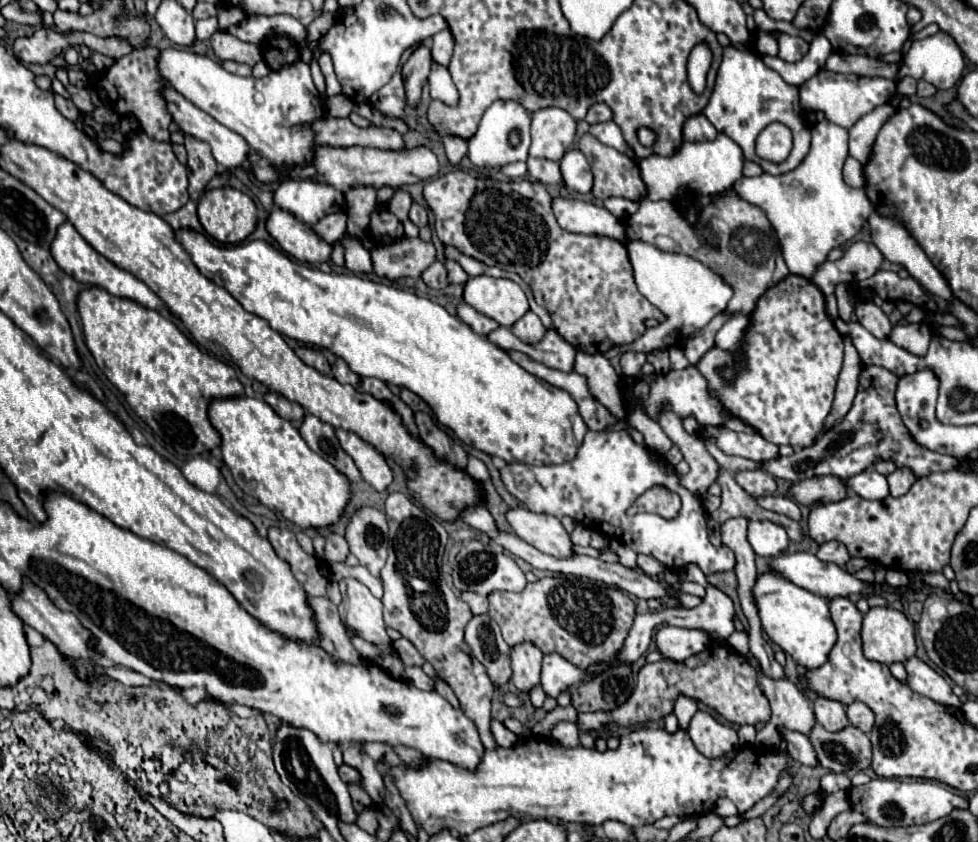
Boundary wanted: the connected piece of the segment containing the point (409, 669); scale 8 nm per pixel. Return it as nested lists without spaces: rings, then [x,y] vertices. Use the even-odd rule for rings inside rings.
[[[405,666],[405,674],[407,674],[407,680],[421,690],[433,690],[435,688],[433,680],[419,666]]]

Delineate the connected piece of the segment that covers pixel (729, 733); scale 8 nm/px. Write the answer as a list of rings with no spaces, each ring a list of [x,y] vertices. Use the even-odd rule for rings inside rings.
[[[697,712],[689,724],[689,736],[695,748],[707,758],[721,758],[739,748],[737,732],[731,726],[719,724],[711,714]]]

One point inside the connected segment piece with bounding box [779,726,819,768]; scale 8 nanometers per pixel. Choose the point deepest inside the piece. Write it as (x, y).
(801, 750)

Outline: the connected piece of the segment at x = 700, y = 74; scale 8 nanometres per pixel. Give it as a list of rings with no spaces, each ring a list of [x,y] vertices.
[[[693,50],[689,54],[689,60],[687,60],[687,74],[689,74],[689,84],[691,88],[701,94],[705,90],[705,74],[709,70],[709,62],[711,58],[701,58],[701,50]]]

